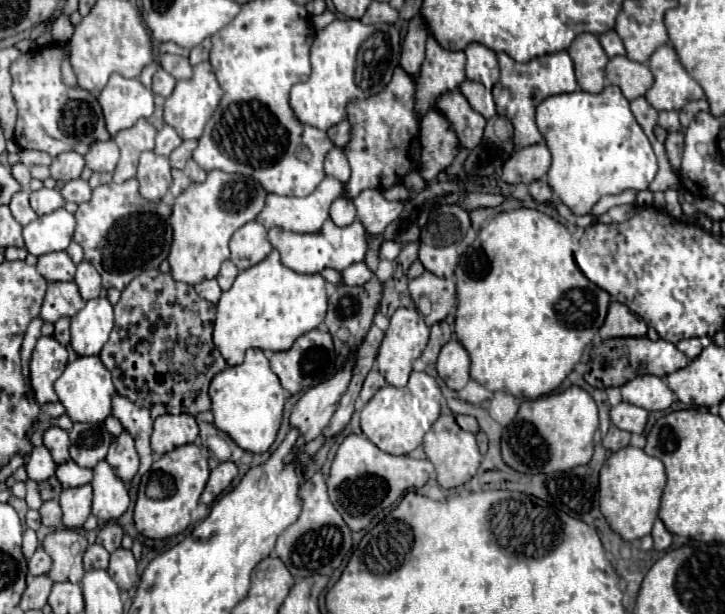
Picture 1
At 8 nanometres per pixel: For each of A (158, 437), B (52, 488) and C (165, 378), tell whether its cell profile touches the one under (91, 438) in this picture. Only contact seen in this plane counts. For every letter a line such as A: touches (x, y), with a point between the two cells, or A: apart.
A: apart
B: apart
C: apart

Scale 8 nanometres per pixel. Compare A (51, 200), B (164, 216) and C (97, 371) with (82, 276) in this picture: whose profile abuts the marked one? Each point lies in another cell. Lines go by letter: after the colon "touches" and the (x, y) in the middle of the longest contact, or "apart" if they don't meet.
A: apart
B: touches (96, 269)
C: apart

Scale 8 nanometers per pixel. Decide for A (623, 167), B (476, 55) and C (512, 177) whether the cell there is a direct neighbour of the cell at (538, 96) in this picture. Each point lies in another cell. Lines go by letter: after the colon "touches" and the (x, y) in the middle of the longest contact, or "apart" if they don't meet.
A: touches (540, 104)
B: touches (499, 71)
C: touches (529, 145)

